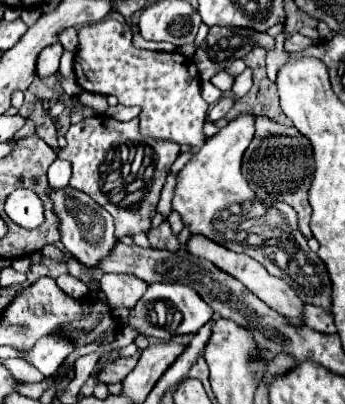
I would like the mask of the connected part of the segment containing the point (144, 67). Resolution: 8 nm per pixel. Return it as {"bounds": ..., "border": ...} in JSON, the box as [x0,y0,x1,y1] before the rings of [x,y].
{"bounds":[75,20,209,150],"border":[[[101,20],[91,26],[83,26],[79,30],[79,50],[75,54],[75,76],[77,84],[93,94],[103,94],[103,96],[117,96],[119,104],[123,106],[139,106],[141,114],[141,134],[143,136],[153,136],[153,138],[165,138],[173,140],[177,144],[187,144],[199,150],[207,136],[203,134],[203,124],[205,116],[209,110],[209,104],[201,98],[201,80],[197,66],[193,64],[191,58],[179,54],[179,52],[151,52],[151,50],[137,50],[131,44],[131,26],[121,24],[117,20]]]}

